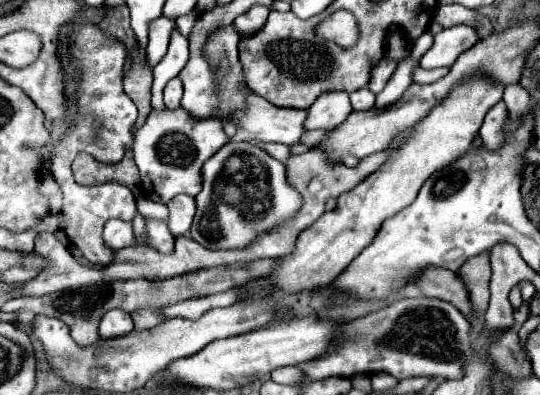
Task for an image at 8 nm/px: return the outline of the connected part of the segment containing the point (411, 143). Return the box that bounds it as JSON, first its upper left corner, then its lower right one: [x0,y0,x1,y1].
[270,81,502,291]

